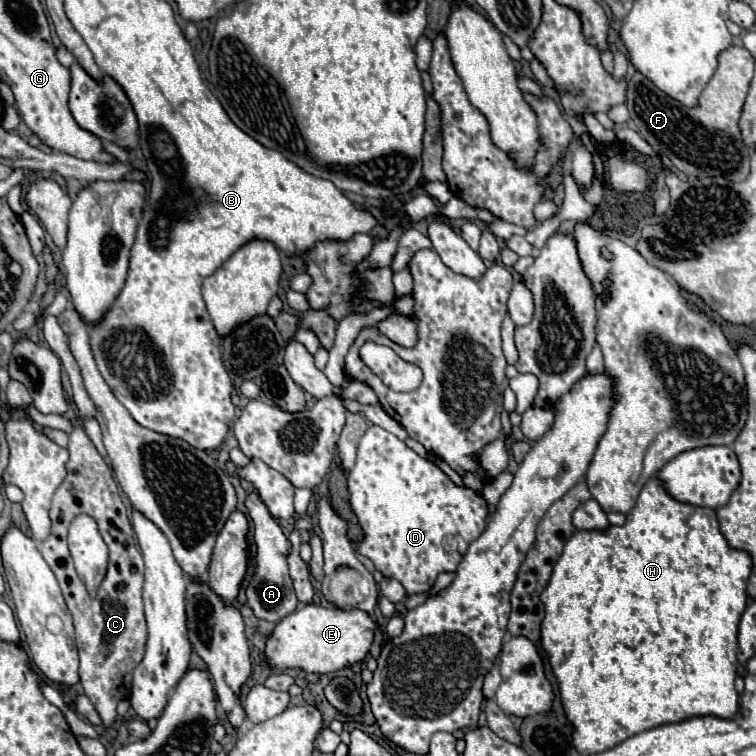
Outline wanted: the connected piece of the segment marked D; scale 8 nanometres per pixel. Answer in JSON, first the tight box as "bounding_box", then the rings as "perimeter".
{"bounding_box":[348,424,488,596],"perimeter":[[[374,424],[358,444],[348,492],[350,506],[366,534],[358,552],[370,558],[378,572],[396,578],[408,596],[426,592],[440,572],[454,572],[470,542],[486,528],[488,510],[480,494],[454,486],[440,468]]]}

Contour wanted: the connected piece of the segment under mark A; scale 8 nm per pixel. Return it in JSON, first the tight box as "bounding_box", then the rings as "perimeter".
{"bounding_box":[246,494,298,624],"perimeter":[[[256,494],[248,496],[246,506],[250,510],[248,516],[254,522],[254,542],[256,542],[256,574],[254,574],[254,578],[252,578],[252,582],[250,582],[248,590],[246,590],[248,604],[250,604],[252,612],[254,612],[254,616],[276,624],[278,620],[292,614],[298,608],[298,598],[294,594],[292,580],[288,576],[288,564],[286,564],[288,538],[284,536],[282,528],[270,516],[268,508],[264,506],[264,502]]]}

